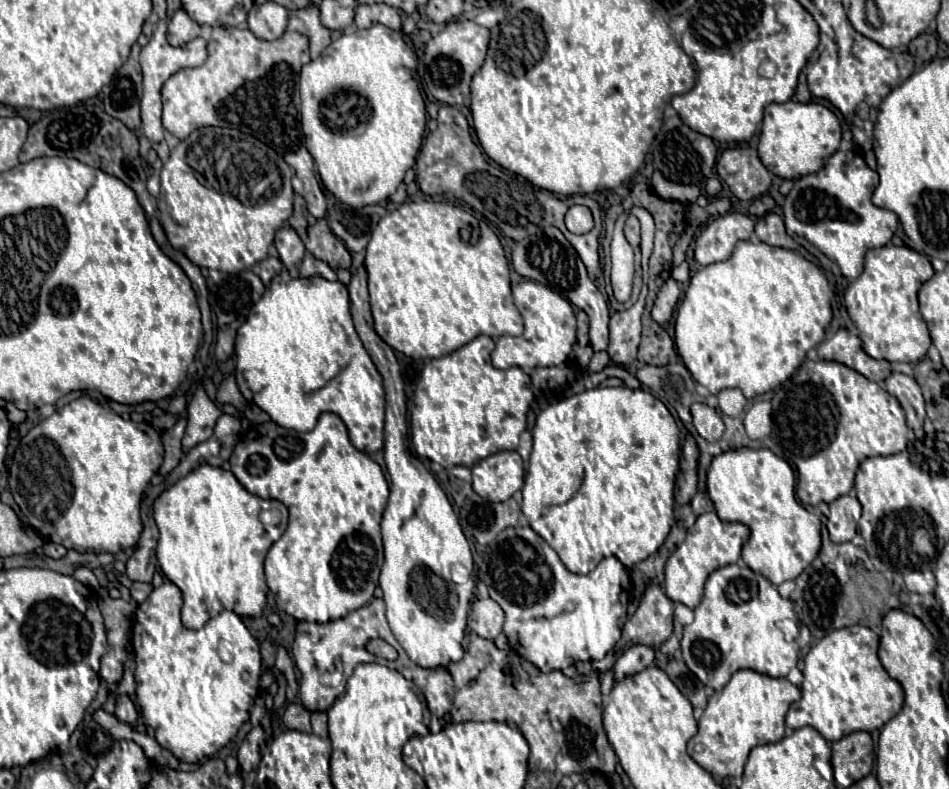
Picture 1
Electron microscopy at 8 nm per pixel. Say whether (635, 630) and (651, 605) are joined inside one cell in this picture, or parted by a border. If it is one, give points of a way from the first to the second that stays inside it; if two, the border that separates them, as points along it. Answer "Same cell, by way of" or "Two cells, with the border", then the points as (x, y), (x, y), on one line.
Same cell, by way of (641, 617)

